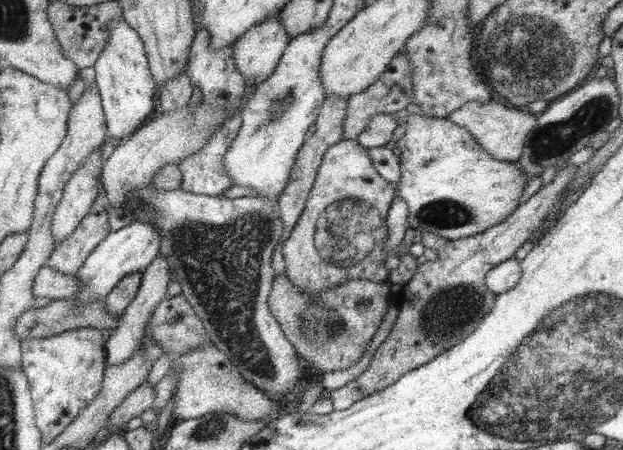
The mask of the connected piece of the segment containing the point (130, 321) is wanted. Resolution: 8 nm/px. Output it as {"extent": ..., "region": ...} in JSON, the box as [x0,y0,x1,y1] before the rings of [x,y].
{"extent":[104,254,172,367],"region":[[[157,254],[145,270],[141,272],[141,282],[133,300],[120,314],[121,319],[117,323],[117,327],[113,332],[106,334],[104,339],[105,365],[107,367],[123,365],[126,360],[135,353],[137,346],[142,346],[141,338],[143,338],[143,328],[145,322],[149,320],[149,314],[153,312],[157,303],[166,296],[166,288],[169,281],[172,280],[169,264],[165,262],[161,254]]]}

